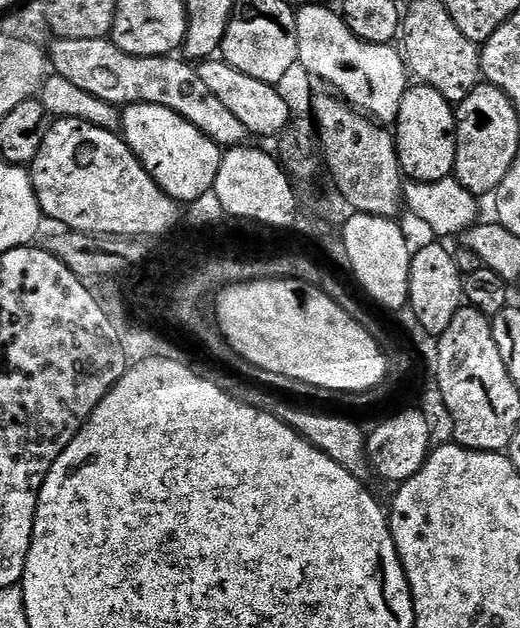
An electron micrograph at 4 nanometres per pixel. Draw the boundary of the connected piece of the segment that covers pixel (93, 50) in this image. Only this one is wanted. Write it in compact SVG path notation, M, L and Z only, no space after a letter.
M101 37L100 39L58 39L53 42L54 46L49 46L48 52L53 72L59 77L68 79L68 83L73 83L75 87L88 91L88 95L96 95L96 99L104 99L108 103L125 107L127 105L159 105L160 107L168 107L168 111L176 111L188 123L192 123L192 127L196 127L208 139L212 139L219 147L242 147L247 144L248 134L244 123L240 123L240 119L236 119L236 115L232 115L232 111L228 111L228 107L224 107L224 103L220 103L220 99L216 99L216 95L212 95L212 91L208 91L208 87L204 84L204 79L200 79L197 68L189 60L181 59L177 61L177 56L168 57L137 57L136 55L128 55L120 46L114 44L113 40Z

